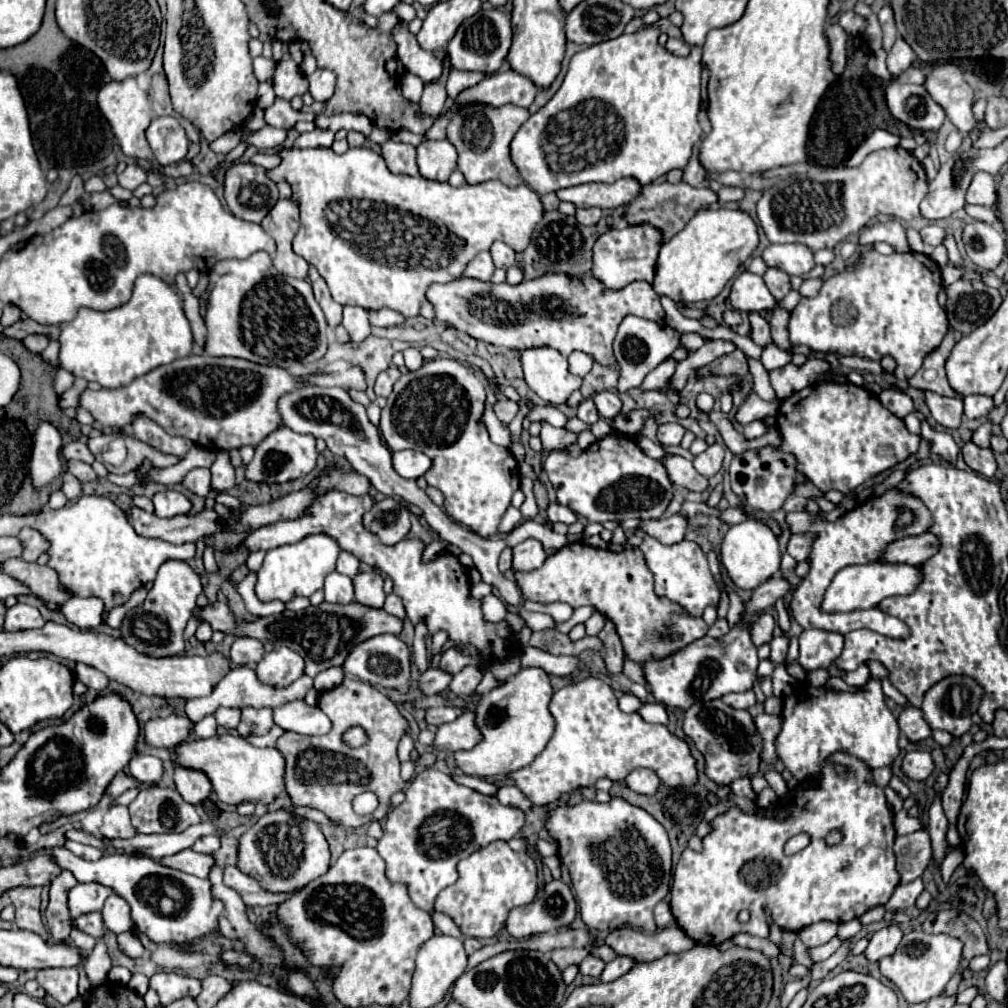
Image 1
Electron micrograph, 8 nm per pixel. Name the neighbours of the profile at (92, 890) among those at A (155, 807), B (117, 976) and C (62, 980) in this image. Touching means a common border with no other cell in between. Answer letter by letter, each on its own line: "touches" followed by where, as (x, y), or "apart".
A: apart
B: apart
C: apart

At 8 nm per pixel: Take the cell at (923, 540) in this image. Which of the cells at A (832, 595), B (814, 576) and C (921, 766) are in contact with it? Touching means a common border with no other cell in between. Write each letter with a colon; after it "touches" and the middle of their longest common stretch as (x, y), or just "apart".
A: touches (900, 562)
B: touches (902, 538)
C: apart

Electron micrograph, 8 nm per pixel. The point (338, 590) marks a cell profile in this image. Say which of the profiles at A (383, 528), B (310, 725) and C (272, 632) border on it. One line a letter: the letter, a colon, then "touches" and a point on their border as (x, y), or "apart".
A: apart
B: apart
C: touches (339, 603)

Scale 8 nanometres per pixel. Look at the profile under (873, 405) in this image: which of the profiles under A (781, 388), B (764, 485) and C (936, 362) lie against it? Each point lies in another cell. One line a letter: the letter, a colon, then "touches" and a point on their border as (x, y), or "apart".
A: touches (802, 389)
B: touches (794, 459)
C: apart

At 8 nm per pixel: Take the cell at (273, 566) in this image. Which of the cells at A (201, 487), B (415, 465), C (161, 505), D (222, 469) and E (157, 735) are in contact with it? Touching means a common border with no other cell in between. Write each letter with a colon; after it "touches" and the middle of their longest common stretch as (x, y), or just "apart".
A: apart
B: apart
C: apart
D: apart
E: apart

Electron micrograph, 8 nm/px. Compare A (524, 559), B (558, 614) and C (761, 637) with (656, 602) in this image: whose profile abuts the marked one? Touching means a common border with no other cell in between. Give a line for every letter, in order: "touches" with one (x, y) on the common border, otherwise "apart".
A: touches (531, 570)
B: touches (551, 602)
C: apart

